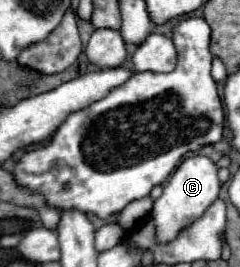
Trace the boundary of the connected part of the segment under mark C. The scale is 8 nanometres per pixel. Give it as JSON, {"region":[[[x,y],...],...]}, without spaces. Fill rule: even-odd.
{"region":[[[201,154],[189,156],[181,162],[181,166],[173,172],[169,182],[163,188],[161,198],[153,204],[151,216],[155,220],[155,230],[157,230],[157,240],[159,242],[171,242],[181,228],[197,220],[213,200],[219,198],[219,188],[221,182],[217,178],[217,164]]]}

